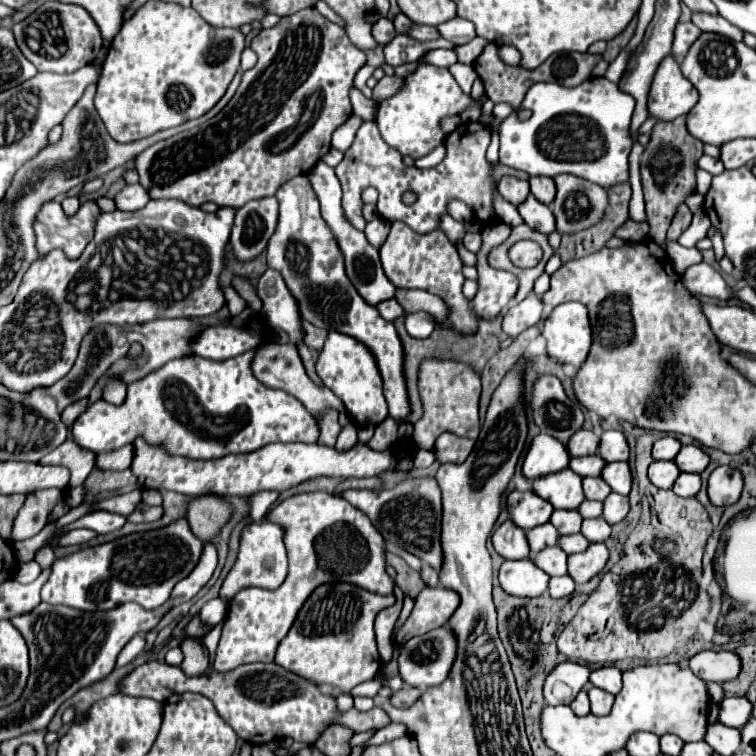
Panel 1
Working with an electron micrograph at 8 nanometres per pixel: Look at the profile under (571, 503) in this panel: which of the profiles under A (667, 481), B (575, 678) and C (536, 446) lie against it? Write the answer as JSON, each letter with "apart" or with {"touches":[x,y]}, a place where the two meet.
{"A":"apart","B":"apart","C":{"touches":[550,474]}}

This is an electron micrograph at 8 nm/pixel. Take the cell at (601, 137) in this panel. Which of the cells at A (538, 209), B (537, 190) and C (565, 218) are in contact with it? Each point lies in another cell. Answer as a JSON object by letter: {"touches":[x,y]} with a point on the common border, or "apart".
{"A":"apart","B":{"touches":[542,175]},"C":{"touches":[582,179]}}

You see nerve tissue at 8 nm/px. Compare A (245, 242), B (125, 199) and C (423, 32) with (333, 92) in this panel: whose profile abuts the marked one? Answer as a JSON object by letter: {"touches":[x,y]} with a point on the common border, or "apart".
{"A":{"touches":[255,199]},"B":{"touches":[145,190]},"C":"apart"}

